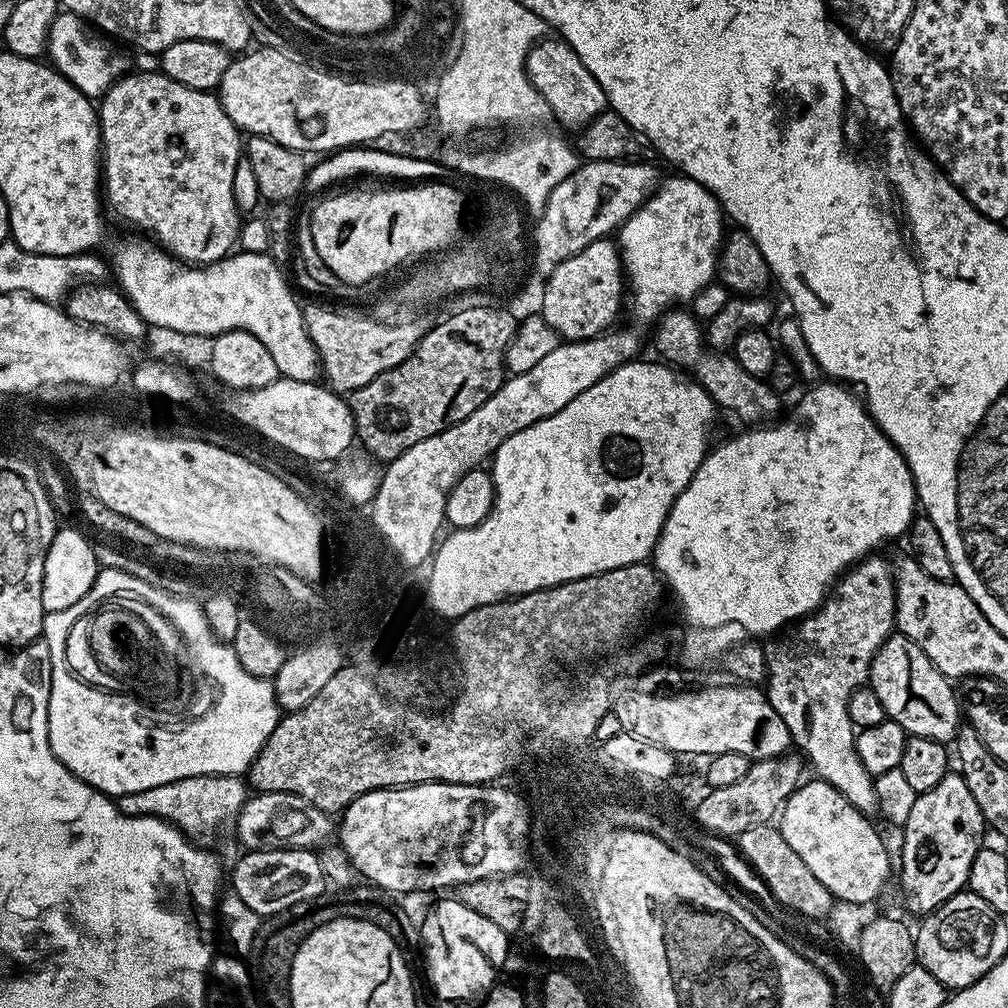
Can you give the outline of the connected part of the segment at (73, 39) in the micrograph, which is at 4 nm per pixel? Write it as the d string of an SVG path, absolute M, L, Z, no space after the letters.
M64 10L53 18L48 28L46 56L51 67L61 72L83 96L99 98L126 72L124 56L115 46L107 35L97 31L83 16Z

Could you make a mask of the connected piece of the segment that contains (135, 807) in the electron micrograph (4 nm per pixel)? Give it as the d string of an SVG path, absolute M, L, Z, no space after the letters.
M199 776L179 779L153 789L117 797L119 809L128 816L154 816L175 824L196 842L206 842L227 817L235 817L248 797L248 786L239 776Z

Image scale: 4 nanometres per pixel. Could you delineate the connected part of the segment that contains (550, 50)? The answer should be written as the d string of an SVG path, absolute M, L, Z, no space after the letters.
M559 38L539 40L526 58L526 70L533 86L542 94L549 113L564 128L579 130L608 108L608 96L598 86L594 74L586 70L582 58Z

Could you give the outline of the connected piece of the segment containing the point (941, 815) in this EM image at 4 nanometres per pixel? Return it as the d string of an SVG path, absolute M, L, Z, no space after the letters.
M949 771L947 776L934 786L934 790L919 793L910 809L910 818L902 825L904 841L900 844L900 888L904 891L904 904L912 912L927 914L944 905L954 894L965 891L970 874L970 865L974 863L974 854L985 843L986 825L982 810L978 810L978 802L974 802L974 794L970 794L970 786L966 786L964 777L959 771Z

